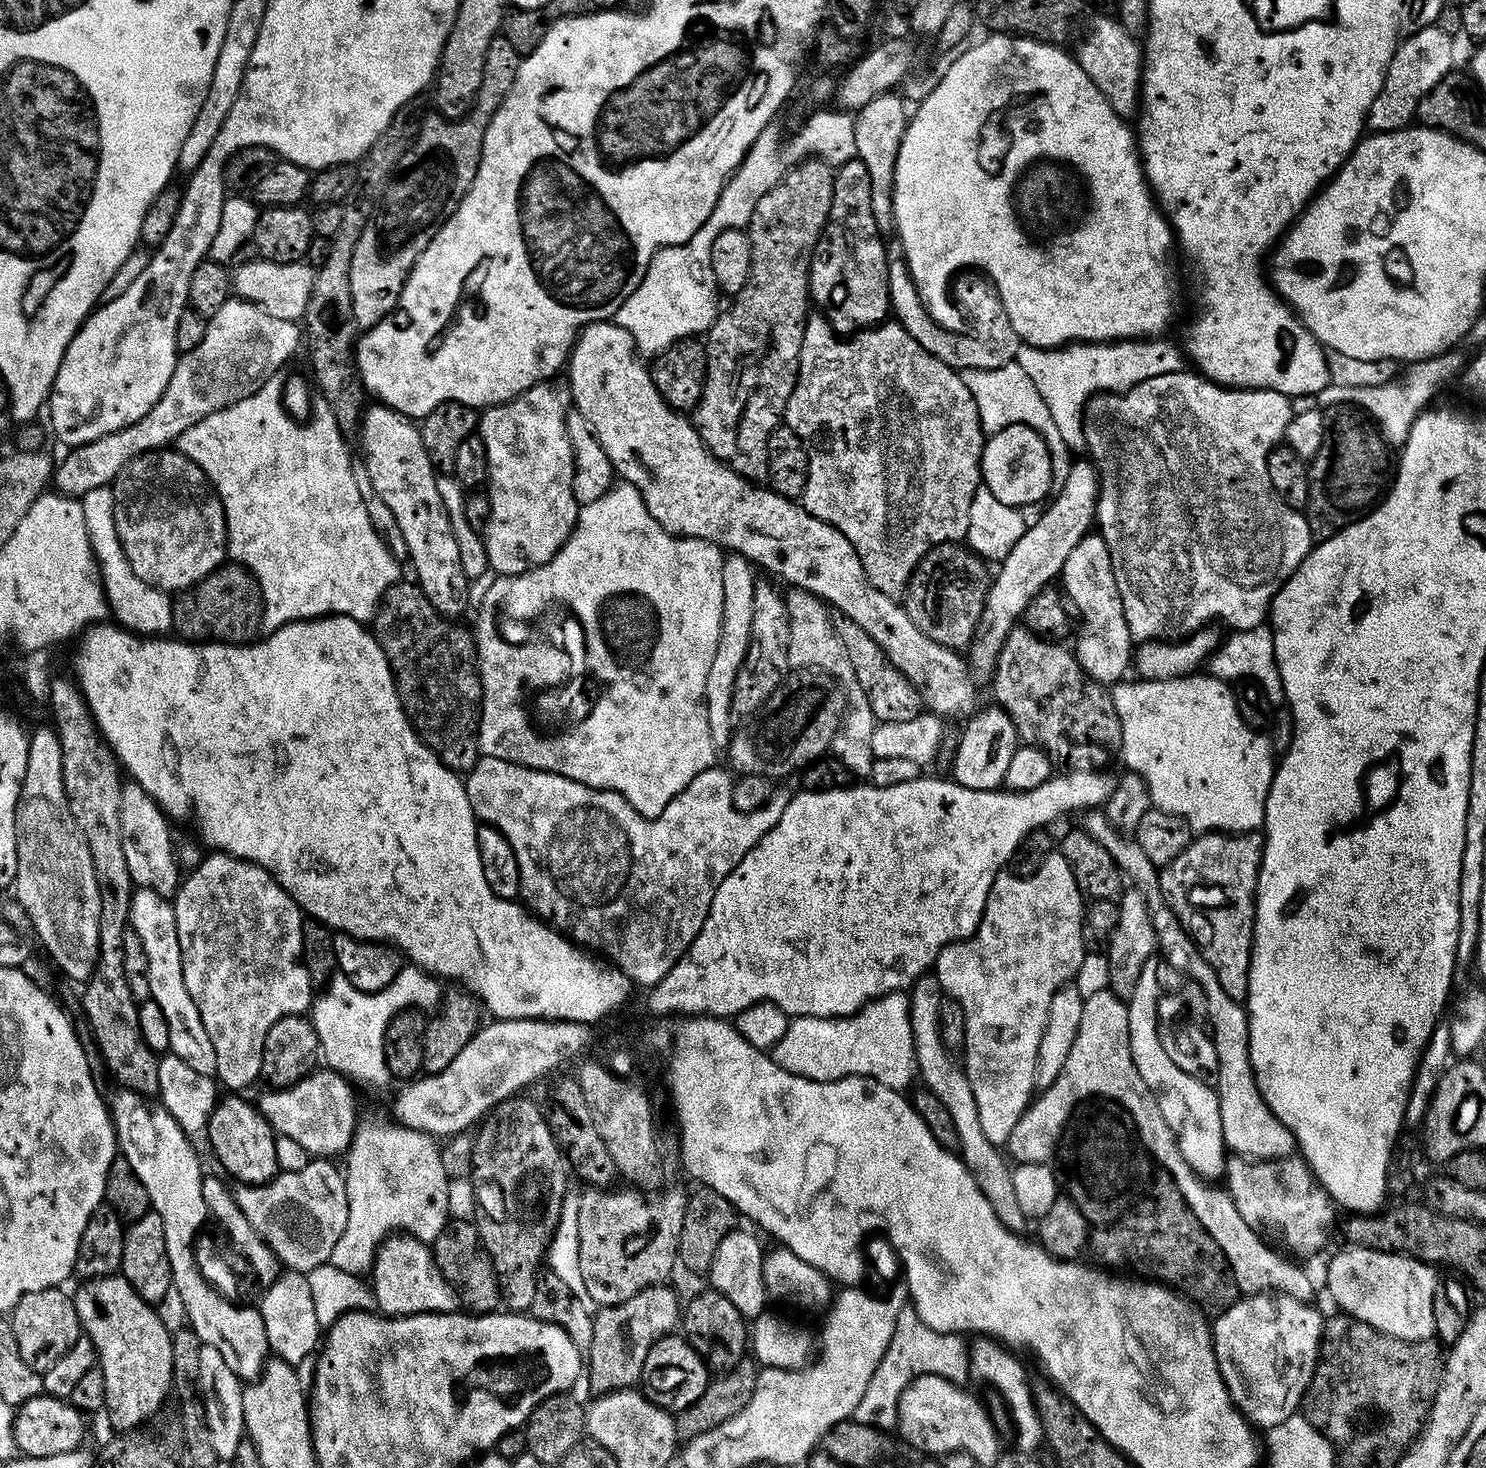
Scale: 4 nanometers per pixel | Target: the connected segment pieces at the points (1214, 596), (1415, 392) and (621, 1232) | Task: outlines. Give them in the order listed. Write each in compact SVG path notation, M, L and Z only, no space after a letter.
M1192 370L1158 374L1158 378L1146 378L1144 382L1138 382L1125 392L1088 401L1084 410L1084 443L1087 455L1096 465L1100 481L1095 523L1098 525L1098 535L1104 539L1110 550L1114 582L1122 598L1126 626L1133 641L1180 638L1185 634L1199 632L1209 622L1216 622L1212 620L1225 620L1230 626L1229 629L1241 632L1257 628L1269 619L1274 594L1278 594L1290 574L1298 570L1306 554L1314 547L1307 515L1301 509L1286 506L1286 502L1278 498L1274 486L1270 486L1268 455L1284 439L1284 431L1294 411L1292 404L1289 397L1269 388L1230 388L1207 380Z
M1453 350L1445 352L1443 356L1432 356L1428 360L1418 360L1415 364L1407 365L1399 375L1382 385L1345 388L1342 385L1329 383L1327 388L1323 388L1318 393L1318 400L1321 400L1319 403L1324 406L1345 402L1359 404L1376 419L1376 425L1379 426L1381 434L1389 445L1402 446L1410 434L1410 426L1414 426L1414 422L1420 417L1421 412L1435 401L1432 399L1439 394L1440 387L1452 375L1453 379L1463 369L1466 360L1458 353L1459 351Z
M588 1186L576 1202L578 1270L582 1270L586 1294L597 1306L621 1304L656 1284L667 1285L672 1271L678 1268L682 1218L688 1205L686 1192L665 1187L659 1194L645 1194L631 1186L623 1187L605 1190Z

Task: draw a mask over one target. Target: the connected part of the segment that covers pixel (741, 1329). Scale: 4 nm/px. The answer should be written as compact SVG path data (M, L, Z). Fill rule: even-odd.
M707 1290L700 1292L692 1301L687 1301L682 1312L682 1329L690 1346L704 1359L704 1364L709 1373L719 1374L734 1370L734 1366L746 1359L750 1348L750 1328L744 1316L731 1304L721 1292Z

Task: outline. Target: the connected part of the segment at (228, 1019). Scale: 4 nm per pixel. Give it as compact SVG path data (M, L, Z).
M212 850L189 872L192 873L189 876L187 873L181 879L180 887L176 889L176 895L171 901L178 930L178 946L182 950L182 978L186 982L186 990L190 990L190 998L194 998L194 1006L198 1006L198 1018L202 1018L202 1026L206 1026L206 1034L210 1034L210 1042L214 1045L215 1079L223 1087L225 1084L228 1090L244 1090L240 1088L248 1088L255 1080L257 1082L261 1079L262 1048L270 1026L286 1015L301 1015L312 1007L314 985L308 977L302 954L302 926L305 917L290 898L290 894L282 890L280 883L265 868L252 864L249 860L240 860L237 856L227 856L224 852Z

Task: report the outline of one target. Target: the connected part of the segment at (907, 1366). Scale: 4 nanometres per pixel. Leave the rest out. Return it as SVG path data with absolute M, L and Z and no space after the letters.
M906 1306L899 1314L896 1330L882 1362L871 1375L865 1394L855 1408L852 1418L863 1425L877 1427L881 1431L895 1429L898 1423L899 1397L903 1390L920 1375L938 1375L956 1385L965 1385L970 1378L970 1362L967 1341L957 1333L939 1333L926 1326L916 1315L915 1309Z

